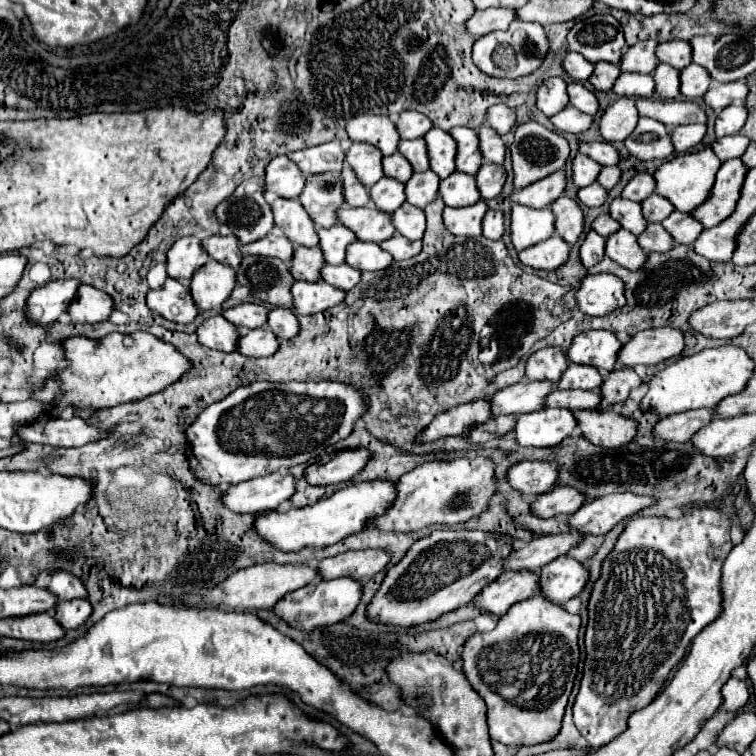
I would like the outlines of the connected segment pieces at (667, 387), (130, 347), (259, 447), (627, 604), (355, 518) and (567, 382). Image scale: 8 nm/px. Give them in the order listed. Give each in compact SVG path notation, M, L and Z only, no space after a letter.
M739 346L707 348L693 356L683 356L655 374L649 382L649 392L643 398L643 410L653 410L659 416L685 412L693 408L715 408L723 398L741 392L741 388L753 376L755 362Z
M149 332L107 334L101 340L75 336L67 338L63 342L63 348L71 366L57 374L57 378L61 380L63 398L55 400L55 416L59 416L61 410L67 406L109 408L125 402L143 400L165 390L169 384L175 384L185 372L193 368L193 362L173 344L163 342Z
M253 382L237 388L221 402L207 406L195 424L187 428L187 440L191 444L189 460L195 474L213 486L221 482L239 484L277 470L289 470L291 466L317 458L327 446L345 440L353 432L355 422L367 412L367 406L365 394L343 382Z
M693 508L691 512L687 512L683 518L679 520L671 520L671 518L657 518L657 516L649 516L649 518L633 518L623 534L619 536L613 552L605 558L603 562L603 570L599 580L593 586L591 592L591 600L589 600L589 624L587 624L587 632L585 632L585 650L587 650L587 660L585 660L585 672L583 672L583 680L581 680L581 688L573 706L573 722L577 726L577 730L581 732L581 736L587 738L589 746L593 750L609 744L615 736L619 736L625 728L627 728L627 718L631 712L645 708L663 688L669 672L677 666L677 662L685 656L687 646L691 644L691 640L709 624L713 622L719 612L721 612L721 590L719 590L719 576L721 576L721 564L725 560L725 556L729 554L729 550L733 548L731 538L729 538L729 528L731 522L729 518L719 512L719 510L711 510L711 508Z
M369 480L369 482L357 482L349 484L343 490L337 490L329 498L321 498L313 506L305 508L291 508L289 512L265 512L255 520L255 530L271 542L275 548L283 552L291 550L301 550L305 546L311 548L321 548L321 546L331 546L351 534L359 534L363 526L375 518L385 514L391 504L397 498L397 482L391 480Z
M569 364L569 368L563 372L561 380L557 382L559 390L571 390L571 388L583 388L583 390L595 390L603 382L597 368L587 364Z

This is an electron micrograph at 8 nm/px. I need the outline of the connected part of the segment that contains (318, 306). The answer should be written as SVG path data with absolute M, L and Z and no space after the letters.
M295 282L291 286L295 296L295 310L299 314L315 314L333 308L345 300L345 292L327 282Z

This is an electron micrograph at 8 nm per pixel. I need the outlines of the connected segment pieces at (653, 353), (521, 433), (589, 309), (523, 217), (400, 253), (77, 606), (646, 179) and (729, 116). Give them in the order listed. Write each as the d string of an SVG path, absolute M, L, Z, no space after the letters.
M649 328L631 336L621 348L619 360L625 366L659 364L663 360L681 356L685 350L685 334L677 328Z
M543 408L543 412L531 412L517 418L517 444L527 448L549 448L561 444L577 420L571 410L565 408Z
M615 274L585 276L577 290L577 306L587 316L605 316L625 302L623 282Z
M513 204L511 212L511 240L517 252L547 240L555 232L555 216L551 208L529 208Z
M397 234L397 236L389 238L387 242L381 242L381 248L387 250L395 260L403 260L403 258L417 256L421 252L423 244L421 244L421 240L411 242L411 240L407 240L407 238L403 238L403 236Z
M71 600L71 602L59 602L55 608L55 620L65 630L75 630L83 626L93 612L93 606L89 600Z
M639 174L635 176L623 190L623 198L643 202L655 192L655 178L651 174Z
M731 104L725 110L719 112L719 118L715 122L715 134L717 138L729 136L729 134L737 134L747 122L747 108L745 104Z

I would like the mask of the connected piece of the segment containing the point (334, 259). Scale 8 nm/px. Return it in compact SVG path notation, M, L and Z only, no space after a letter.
M337 224L331 228L319 230L319 246L323 248L325 262L327 264L343 264L345 262L345 252L347 244L355 242L355 232L351 232L347 226Z

